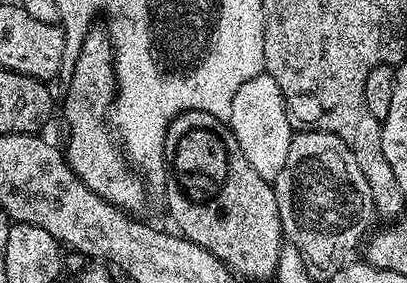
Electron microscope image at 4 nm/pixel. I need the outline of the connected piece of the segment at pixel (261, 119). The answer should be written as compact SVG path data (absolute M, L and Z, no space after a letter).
M257 75L252 77L252 81L244 81L244 85L236 89L228 126L236 137L236 145L240 145L240 153L244 153L248 165L252 165L252 169L256 169L256 173L260 173L264 181L274 184L280 177L280 169L284 169L284 161L288 161L292 124L286 110L286 102L280 93L280 85L276 85L271 75Z

